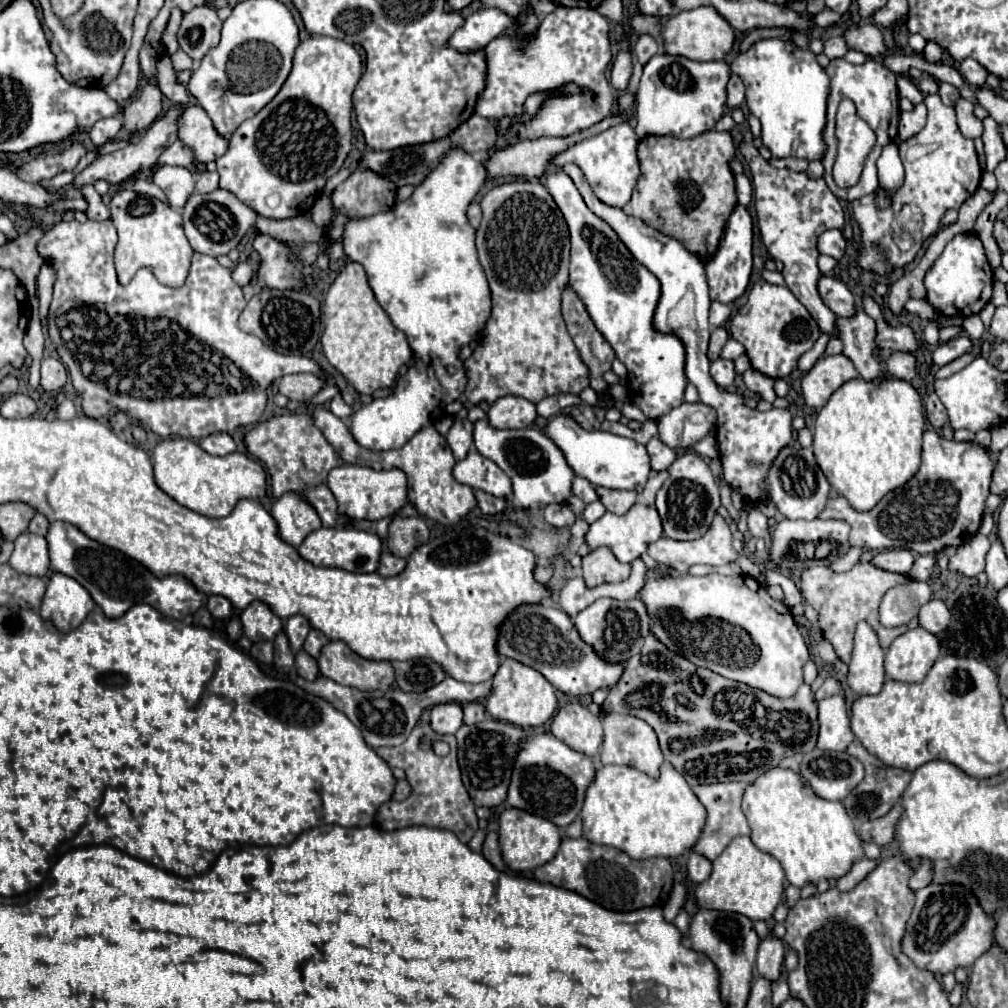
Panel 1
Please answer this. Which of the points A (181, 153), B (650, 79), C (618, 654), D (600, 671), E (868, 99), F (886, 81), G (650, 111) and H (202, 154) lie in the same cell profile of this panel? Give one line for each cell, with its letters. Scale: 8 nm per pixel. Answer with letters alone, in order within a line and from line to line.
A
B G
C
D
E F
H

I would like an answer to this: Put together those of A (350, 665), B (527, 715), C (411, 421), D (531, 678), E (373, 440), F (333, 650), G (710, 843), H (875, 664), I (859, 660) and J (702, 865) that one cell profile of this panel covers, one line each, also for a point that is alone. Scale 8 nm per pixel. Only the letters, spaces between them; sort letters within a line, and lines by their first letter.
A F
B D
C E
G
H I
J

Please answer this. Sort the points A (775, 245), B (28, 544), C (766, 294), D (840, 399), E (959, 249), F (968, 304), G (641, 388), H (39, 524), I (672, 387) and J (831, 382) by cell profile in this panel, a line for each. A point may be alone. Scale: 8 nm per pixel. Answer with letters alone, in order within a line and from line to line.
A
B
C
D
E F
G I
H
J

